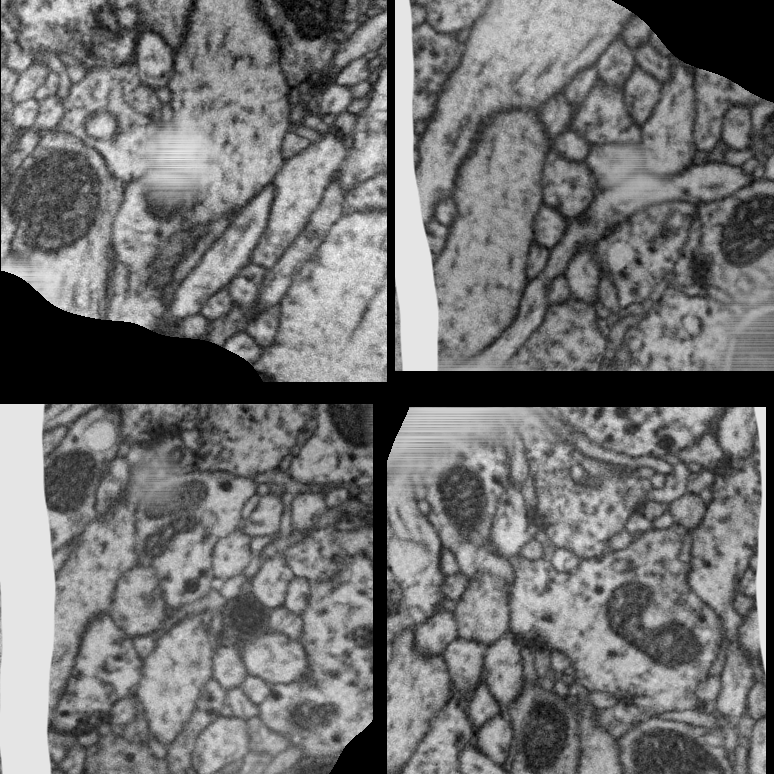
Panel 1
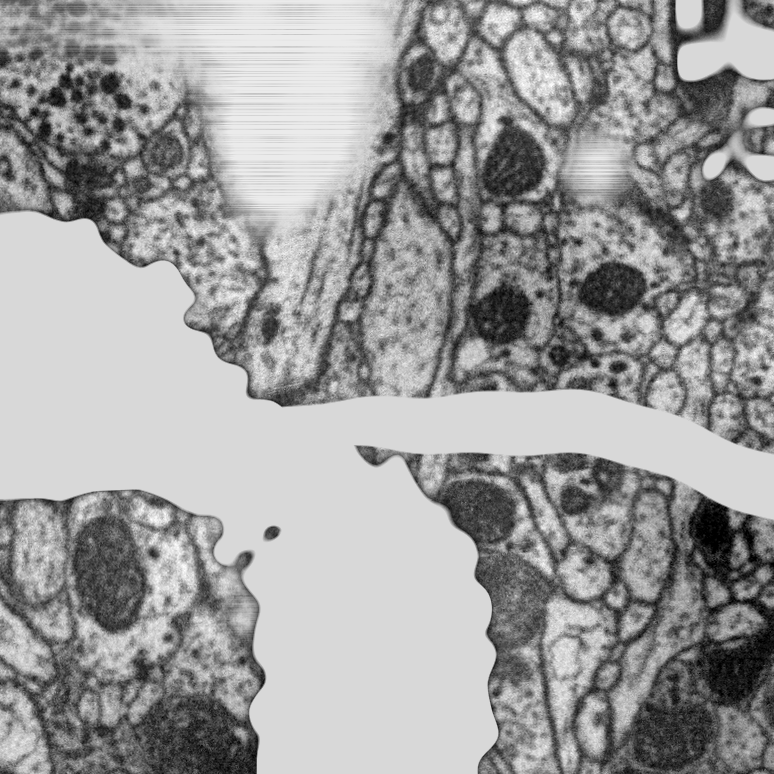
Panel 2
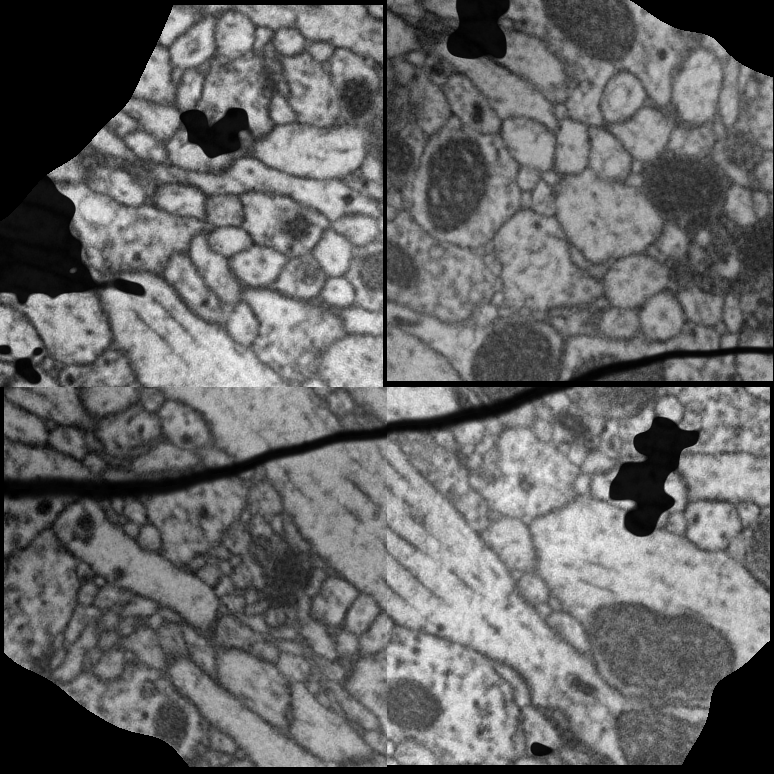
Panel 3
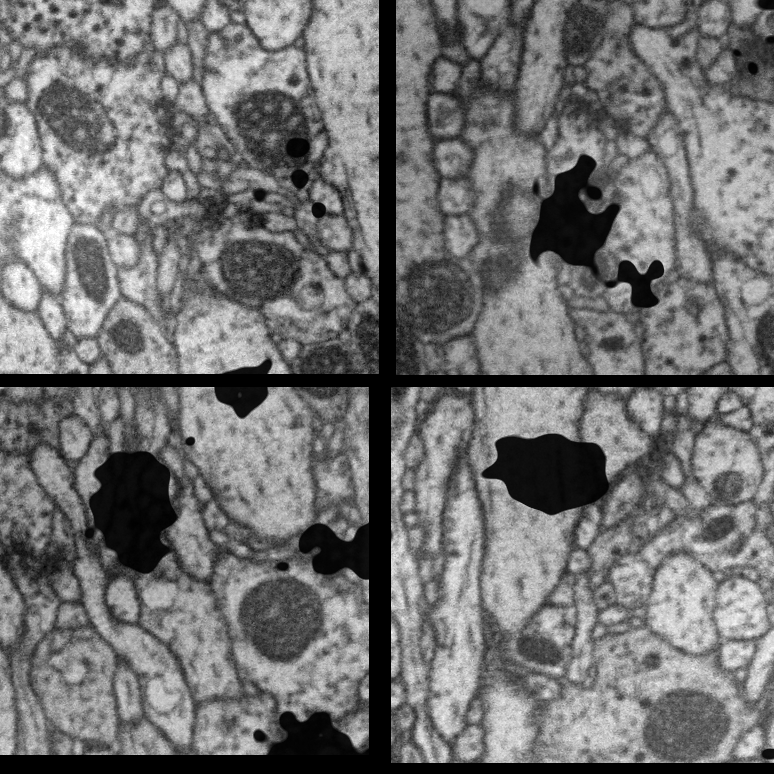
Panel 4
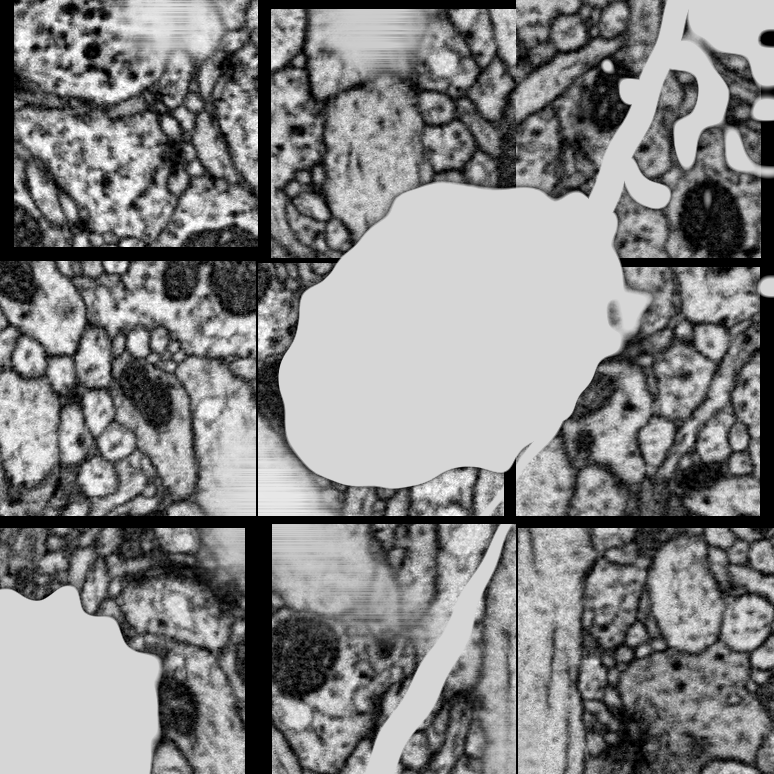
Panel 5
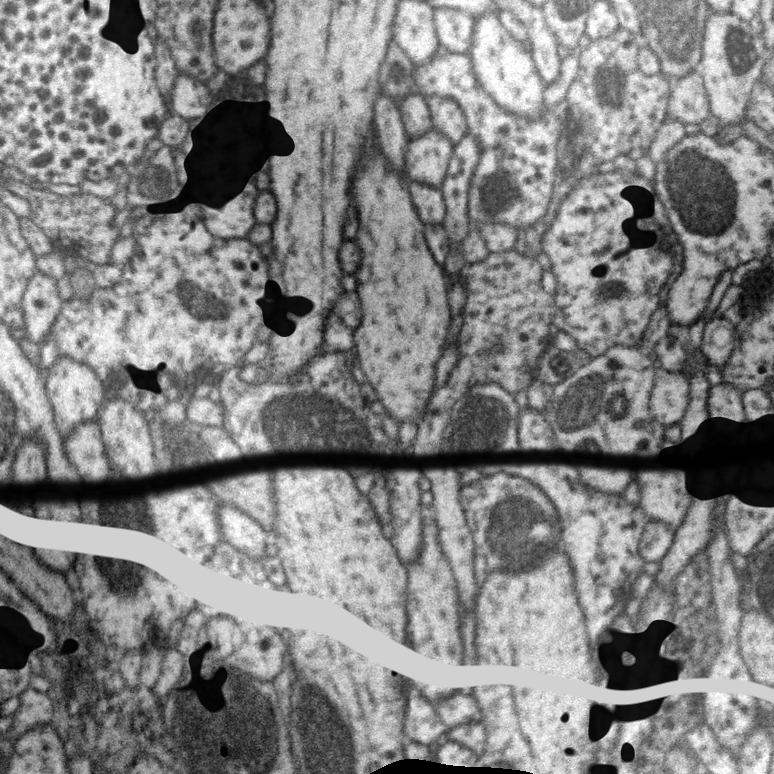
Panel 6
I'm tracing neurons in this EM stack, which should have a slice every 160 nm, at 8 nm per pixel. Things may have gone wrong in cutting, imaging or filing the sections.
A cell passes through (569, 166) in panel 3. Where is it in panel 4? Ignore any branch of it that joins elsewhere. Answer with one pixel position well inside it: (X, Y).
(645, 407)

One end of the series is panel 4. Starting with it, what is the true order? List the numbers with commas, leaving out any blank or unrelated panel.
4, 5, 1, 6, 2, 3

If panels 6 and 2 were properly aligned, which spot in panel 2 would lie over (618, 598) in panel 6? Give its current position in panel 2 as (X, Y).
(592, 674)

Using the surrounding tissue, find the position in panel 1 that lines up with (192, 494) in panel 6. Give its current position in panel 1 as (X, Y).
(131, 21)

